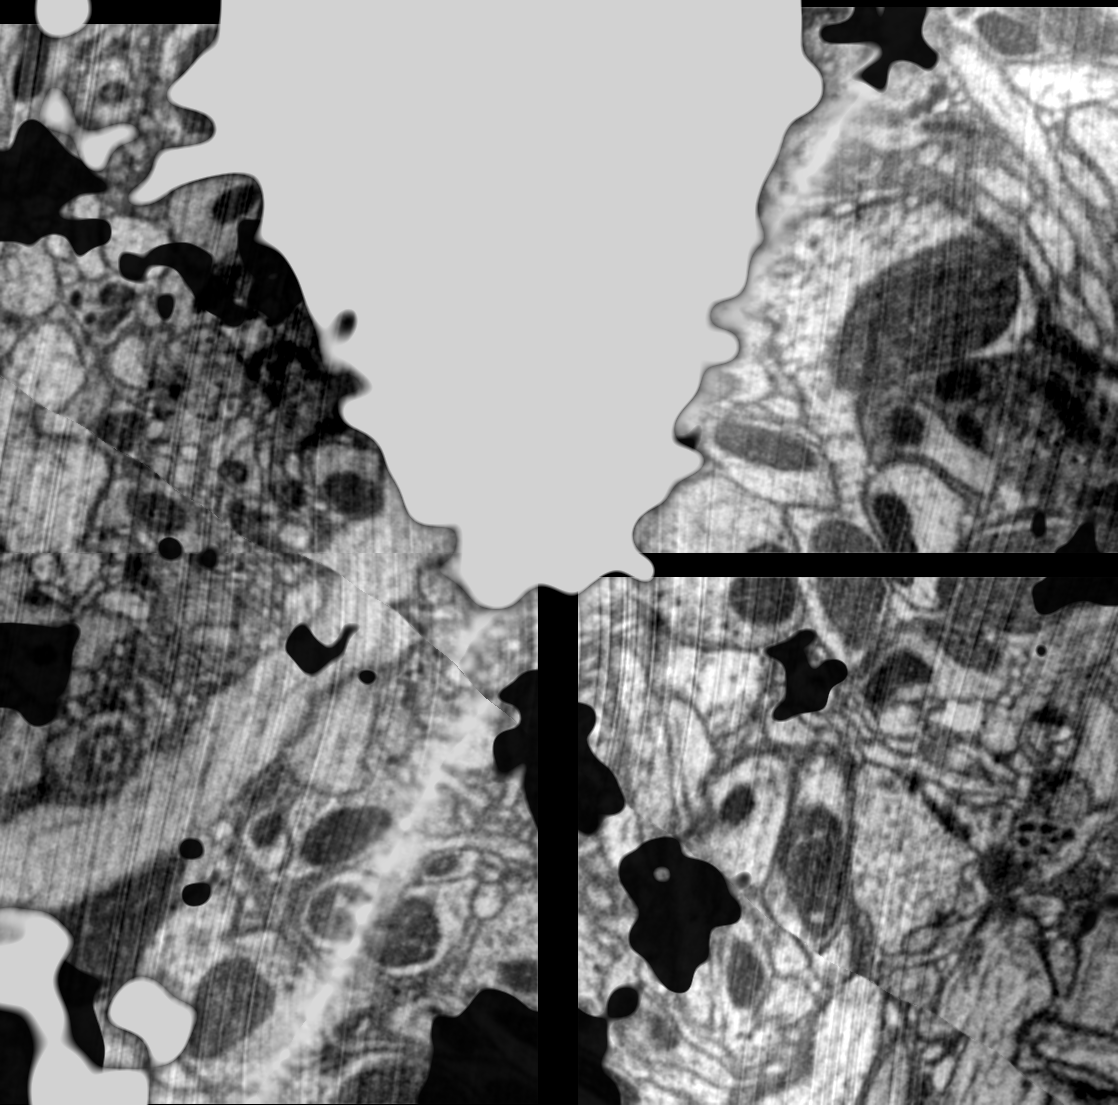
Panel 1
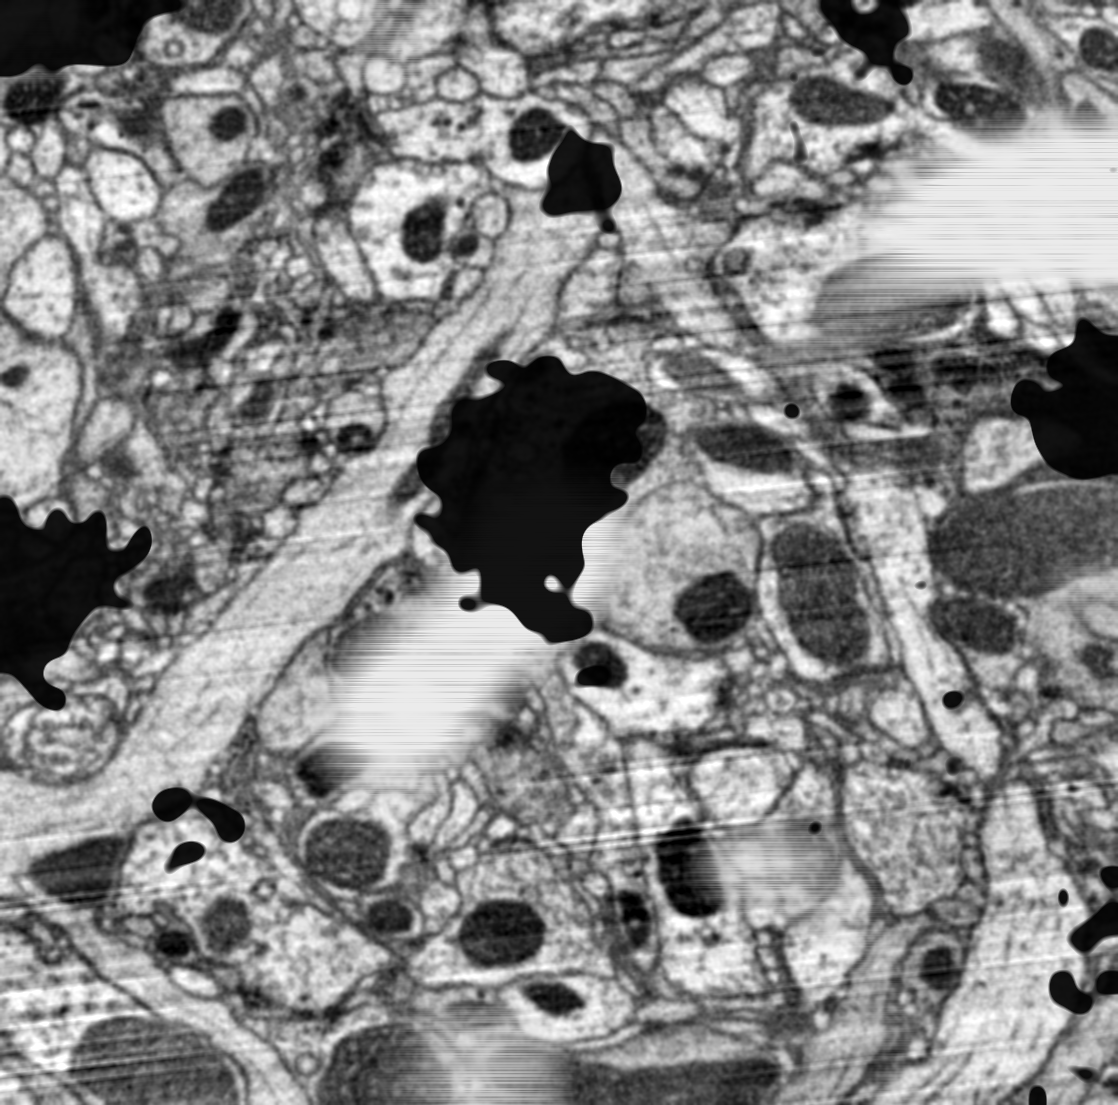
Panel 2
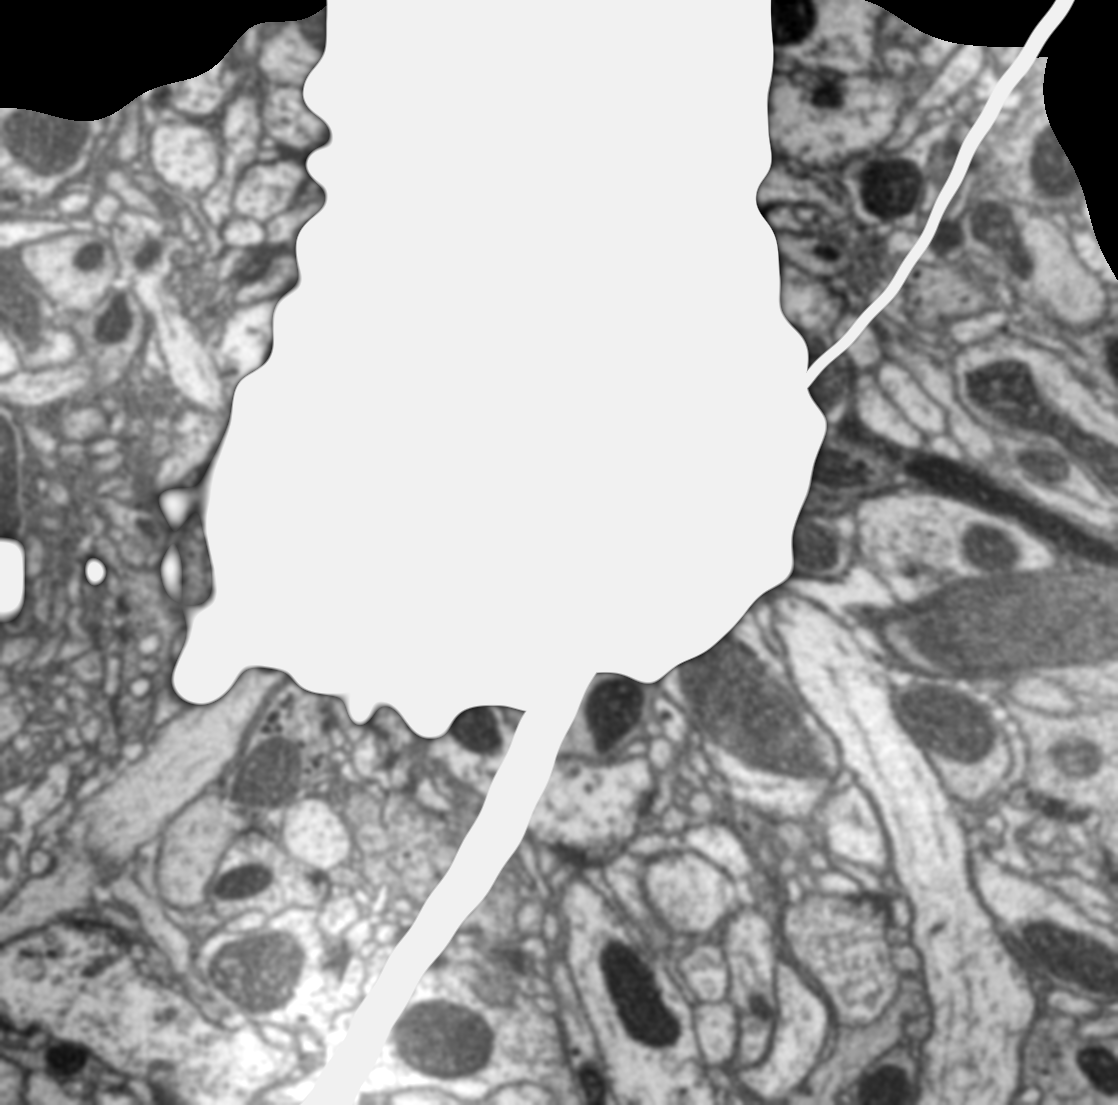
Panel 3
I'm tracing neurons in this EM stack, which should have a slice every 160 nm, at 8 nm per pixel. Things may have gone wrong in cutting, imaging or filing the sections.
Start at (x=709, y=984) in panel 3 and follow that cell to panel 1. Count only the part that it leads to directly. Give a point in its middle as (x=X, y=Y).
(x=786, y=957)

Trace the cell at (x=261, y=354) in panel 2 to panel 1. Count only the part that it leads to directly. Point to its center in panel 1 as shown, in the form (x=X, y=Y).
(x=241, y=429)

